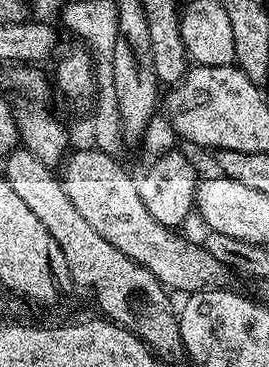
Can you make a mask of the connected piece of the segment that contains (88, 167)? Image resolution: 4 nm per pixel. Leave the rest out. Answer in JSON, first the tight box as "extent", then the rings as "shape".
{"extent":[62,149,232,294],"shape":[[[100,149],[71,151],[62,166],[62,183],[78,214],[116,250],[150,270],[164,287],[183,294],[222,290],[231,284],[232,271],[214,258],[203,243],[180,236],[152,217],[140,198],[138,183],[115,156]]]}

